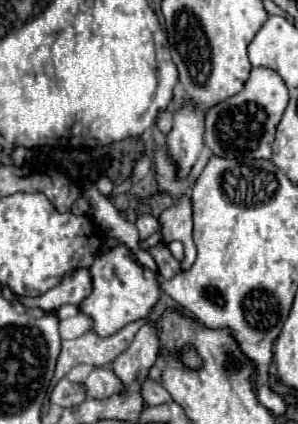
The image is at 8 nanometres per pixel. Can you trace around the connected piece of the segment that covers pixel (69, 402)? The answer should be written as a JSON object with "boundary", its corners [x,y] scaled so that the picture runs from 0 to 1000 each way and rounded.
{"boundary":[[[205,892],[171,925],[171,948],[198,953],[211,962],[258,958],[258,948],[279,948],[279,943],[285,943],[279,910],[252,906],[252,901],[232,901],[225,892]]]}

